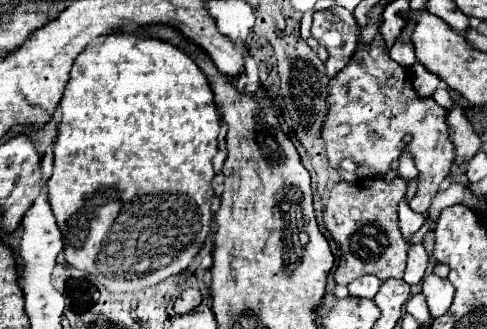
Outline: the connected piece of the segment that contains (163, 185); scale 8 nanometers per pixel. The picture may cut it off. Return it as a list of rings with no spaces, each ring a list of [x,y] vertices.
[[[109,34],[101,46],[97,48],[87,46],[75,58],[71,78],[59,102],[59,108],[61,108],[61,120],[57,124],[59,138],[55,144],[55,166],[53,166],[53,176],[47,182],[47,188],[49,188],[49,202],[57,218],[57,226],[63,234],[65,260],[75,268],[93,274],[109,292],[139,292],[163,282],[173,274],[183,272],[191,264],[195,254],[201,250],[209,234],[209,222],[211,222],[211,198],[213,198],[211,182],[215,178],[213,158],[219,152],[217,136],[221,128],[221,118],[215,108],[207,76],[183,50],[179,50],[169,42],[149,36]]]

